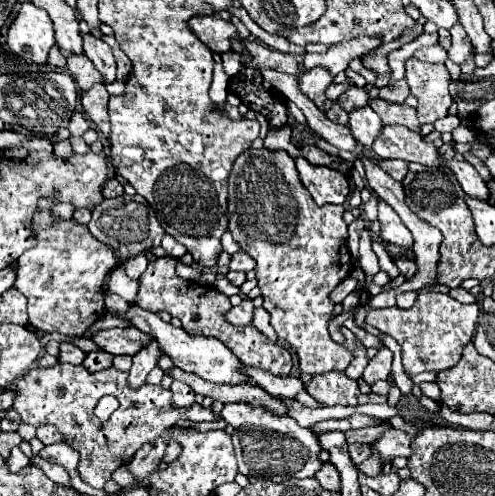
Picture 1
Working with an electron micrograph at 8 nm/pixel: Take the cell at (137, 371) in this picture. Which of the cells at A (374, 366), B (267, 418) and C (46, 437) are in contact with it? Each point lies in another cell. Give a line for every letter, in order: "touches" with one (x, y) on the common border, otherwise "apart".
A: apart
B: apart
C: apart

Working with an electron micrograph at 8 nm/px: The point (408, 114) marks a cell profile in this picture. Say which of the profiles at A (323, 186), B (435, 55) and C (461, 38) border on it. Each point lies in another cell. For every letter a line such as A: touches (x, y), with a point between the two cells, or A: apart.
A: apart
B: apart
C: apart

